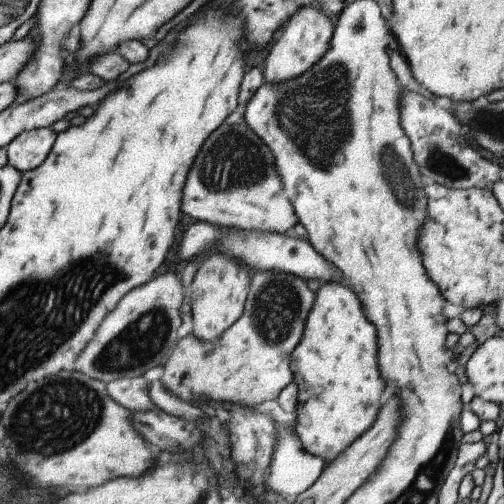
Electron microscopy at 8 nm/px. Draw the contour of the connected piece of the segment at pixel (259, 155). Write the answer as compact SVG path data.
M245 122L239 126L223 124L223 128L207 140L207 148L203 148L199 160L195 160L195 168L191 168L183 212L195 220L243 231L290 234L299 224L291 200L283 196L283 180L277 172L273 150Z

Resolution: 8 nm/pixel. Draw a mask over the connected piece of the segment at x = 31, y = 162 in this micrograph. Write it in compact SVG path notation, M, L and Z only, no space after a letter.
M50 127L23 132L7 147L10 166L21 173L39 168L51 154L57 138L58 133Z

